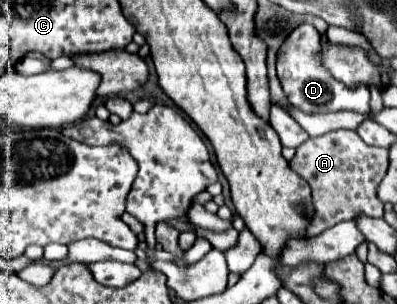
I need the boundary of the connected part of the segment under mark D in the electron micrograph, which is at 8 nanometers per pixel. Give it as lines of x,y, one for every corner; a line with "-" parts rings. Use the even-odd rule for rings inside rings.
310,24
296,26
288,38
284,40
282,48
278,50
276,70
278,78
282,82
282,88
288,96
288,102
296,108
300,108
306,114
320,114
320,112
338,112
338,110
352,110
358,114
370,112
370,90
360,86
358,90
346,88
342,82
334,80
326,68
322,68
318,60
320,44
318,44
318,30

